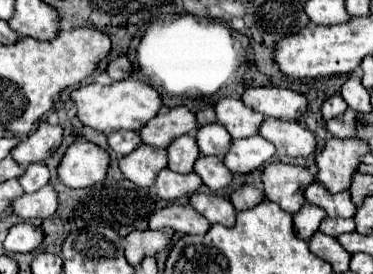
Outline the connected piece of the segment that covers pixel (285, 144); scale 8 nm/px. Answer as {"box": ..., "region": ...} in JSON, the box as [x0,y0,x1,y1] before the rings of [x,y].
{"box":[260,117,316,157],"region":[[[268,117],[266,123],[262,123],[260,135],[272,141],[276,149],[284,151],[288,157],[308,157],[316,151],[314,133],[296,121]]]}

